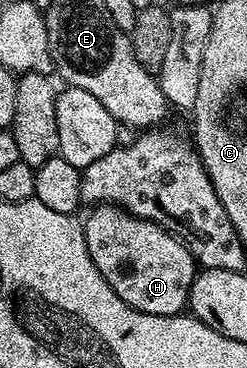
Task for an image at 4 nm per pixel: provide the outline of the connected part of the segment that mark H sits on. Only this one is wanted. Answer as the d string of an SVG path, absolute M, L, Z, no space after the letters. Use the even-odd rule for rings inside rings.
M97 205L87 212L88 217L83 218L86 251L90 251L94 267L98 267L98 271L102 271L102 279L106 279L110 287L114 287L118 299L122 299L122 303L126 303L131 309L137 309L146 315L175 317L183 314L188 304L188 292L198 272L196 260L183 241L167 233L160 225L127 213L116 205Z

